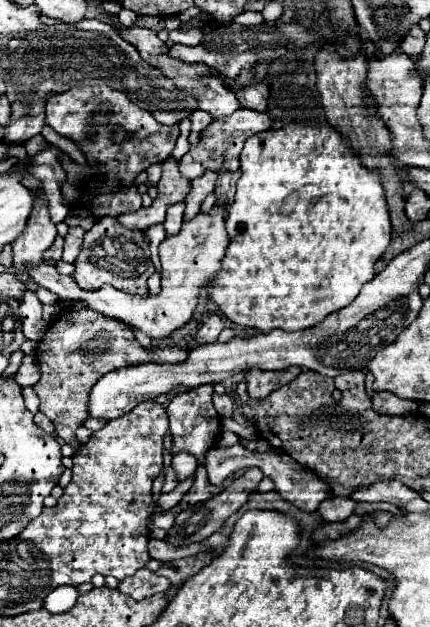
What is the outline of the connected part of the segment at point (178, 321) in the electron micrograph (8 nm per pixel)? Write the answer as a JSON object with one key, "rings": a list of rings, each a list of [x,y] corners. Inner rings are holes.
{"rings":[[[212,208],[208,214],[200,212],[196,218],[184,222],[182,230],[176,236],[166,236],[164,242],[160,244],[162,288],[158,294],[146,294],[146,296],[126,294],[108,284],[104,284],[100,290],[82,290],[72,276],[58,274],[58,270],[46,264],[44,260],[40,262],[38,268],[30,270],[30,278],[34,278],[38,286],[48,288],[50,292],[58,294],[64,300],[84,302],[86,308],[128,322],[130,326],[144,332],[152,340],[164,340],[192,318],[194,308],[198,304],[198,296],[202,294],[202,290],[206,290],[208,282],[220,270],[226,246],[228,246],[228,234],[224,226],[224,210]]]}

